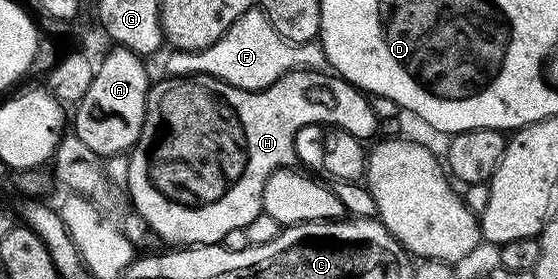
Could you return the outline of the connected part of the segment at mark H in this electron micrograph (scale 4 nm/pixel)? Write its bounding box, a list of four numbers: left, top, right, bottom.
[125,70,380,245]

